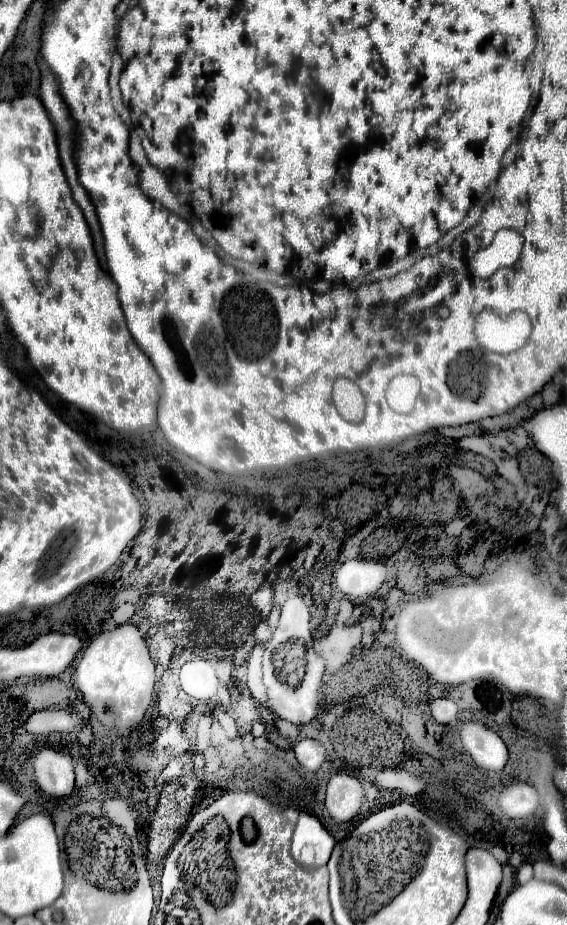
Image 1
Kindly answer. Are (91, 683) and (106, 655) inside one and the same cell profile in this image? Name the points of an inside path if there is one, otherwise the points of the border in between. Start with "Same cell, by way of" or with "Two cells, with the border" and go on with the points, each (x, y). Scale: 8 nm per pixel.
Same cell, by way of (107, 669)

